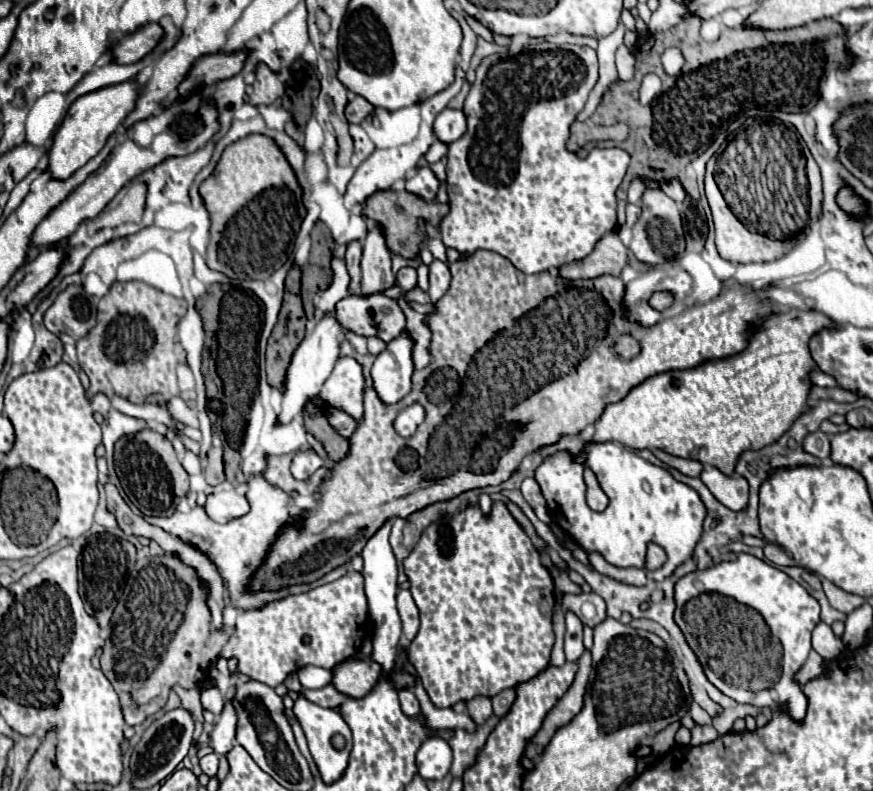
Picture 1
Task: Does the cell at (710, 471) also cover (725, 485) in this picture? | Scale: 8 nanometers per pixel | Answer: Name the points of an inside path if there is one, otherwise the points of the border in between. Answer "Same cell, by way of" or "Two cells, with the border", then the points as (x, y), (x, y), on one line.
Same cell, by way of (719, 480)

